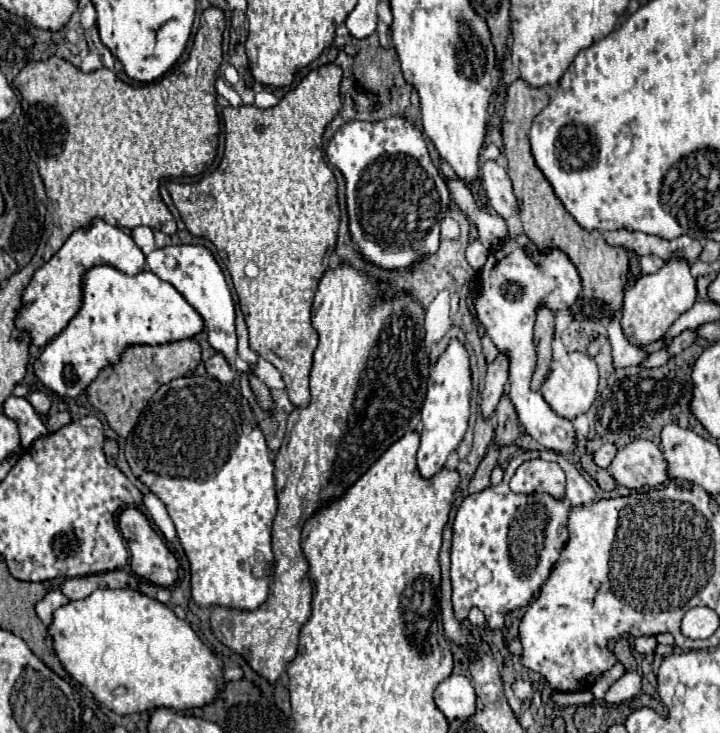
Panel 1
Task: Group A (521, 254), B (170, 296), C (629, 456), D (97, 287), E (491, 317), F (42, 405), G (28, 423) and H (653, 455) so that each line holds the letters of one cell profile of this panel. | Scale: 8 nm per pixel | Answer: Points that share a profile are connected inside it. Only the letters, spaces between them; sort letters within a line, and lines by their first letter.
A E
B D
C H
F
G

